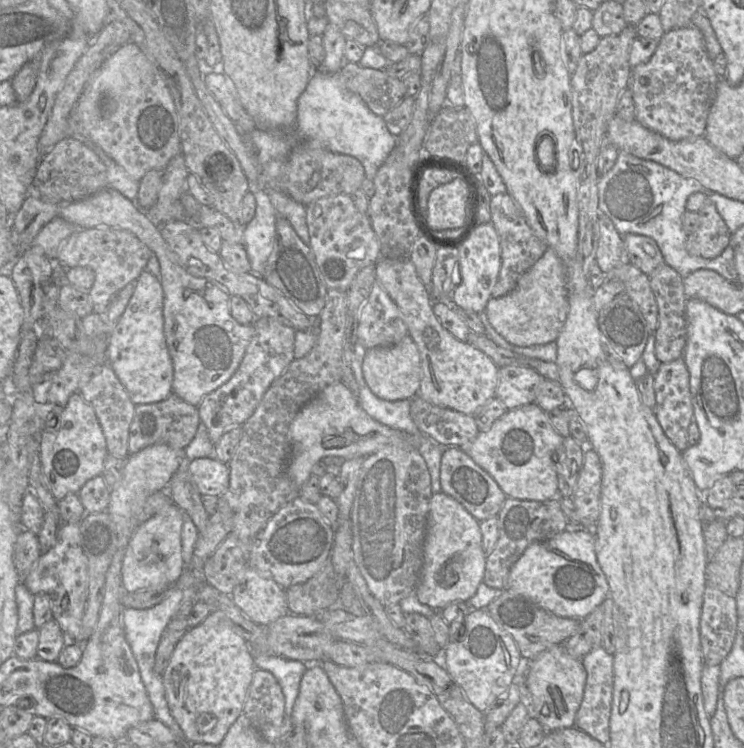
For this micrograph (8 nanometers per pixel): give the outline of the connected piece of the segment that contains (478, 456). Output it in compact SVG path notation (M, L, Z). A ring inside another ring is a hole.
M531 403L508 410L494 422L489 431L480 432L473 442L459 448L491 475L507 497L542 502L551 500L559 494L558 478L552 456L563 439L553 428L547 413L535 403Z

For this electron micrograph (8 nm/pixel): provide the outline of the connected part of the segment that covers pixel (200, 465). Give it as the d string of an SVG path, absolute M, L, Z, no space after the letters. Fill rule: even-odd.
M202 457L187 462L187 470L201 495L218 497L229 487L229 466L214 457Z

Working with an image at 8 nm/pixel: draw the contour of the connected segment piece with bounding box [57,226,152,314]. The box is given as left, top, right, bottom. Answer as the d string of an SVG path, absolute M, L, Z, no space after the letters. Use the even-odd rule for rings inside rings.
M111 227L78 229L70 235L58 251L58 260L65 268L89 267L95 273L90 289L93 312L106 314L114 296L129 282L137 280L152 256L150 248L127 230Z

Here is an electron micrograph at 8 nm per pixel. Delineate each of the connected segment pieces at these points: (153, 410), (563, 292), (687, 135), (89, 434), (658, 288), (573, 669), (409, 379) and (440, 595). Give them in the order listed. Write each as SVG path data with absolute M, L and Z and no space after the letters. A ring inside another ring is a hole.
M173 392L163 401L137 404L129 428L129 455L154 444L167 444L176 450L183 450L194 438L200 422L197 406L187 403Z
M552 248L518 279L515 288L507 295L491 298L485 308L485 314L491 326L507 342L518 347L529 347L556 342L565 324L568 312L568 268Z
M689 24L665 32L650 60L631 69L628 87L635 104L635 120L672 141L703 137L719 80L699 28Z
M80 392L73 393L54 427L46 427L41 435L40 461L47 485L54 498L59 501L68 493L78 493L91 478L101 475L104 460L108 455L106 439L93 407L84 400Z
M665 262L658 265L648 275L651 290L658 307L658 325L653 332L655 337L655 355L661 363L683 358L687 342L686 296L683 278Z
M555 645L529 661L526 686L531 695L529 716L535 718L547 732L575 726L575 716L582 702L586 671L582 660L570 656L564 645Z
M408 335L391 347L366 349L362 362L364 380L378 398L385 401L408 400L419 392L421 382L421 363L418 348Z
M444 492L431 497L423 547L423 566L415 596L434 610L462 601L467 602L483 582L486 555L476 520L457 500Z

